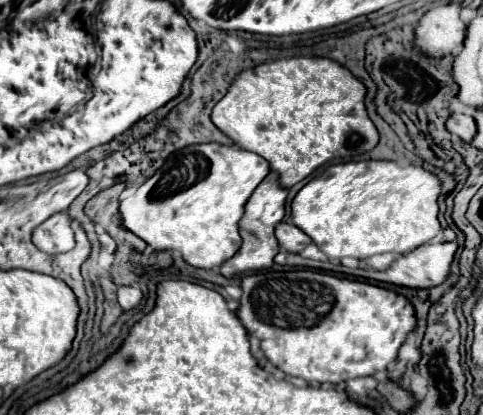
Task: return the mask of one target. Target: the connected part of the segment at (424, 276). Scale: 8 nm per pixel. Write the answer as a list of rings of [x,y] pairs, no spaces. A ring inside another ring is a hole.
[[[440,243],[440,245],[420,245],[418,249],[398,257],[388,269],[384,271],[366,271],[366,269],[346,269],[342,265],[334,265],[330,269],[330,261],[316,261],[312,269],[322,269],[322,271],[332,271],[332,273],[346,273],[346,275],[358,275],[358,277],[368,277],[380,283],[392,283],[392,285],[402,285],[402,287],[412,287],[412,289],[430,289],[440,285],[448,273],[450,273],[450,263],[456,253],[456,243]]]

